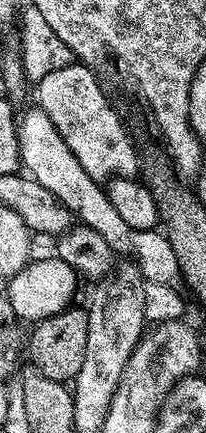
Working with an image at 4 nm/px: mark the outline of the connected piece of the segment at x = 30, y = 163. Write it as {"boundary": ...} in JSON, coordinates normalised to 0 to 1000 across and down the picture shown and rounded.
{"boundary":[[[155,240],[117,266],[102,261],[78,296],[97,379],[136,409],[252,443],[277,462],[335,485],[354,506],[383,508],[403,520],[476,536],[558,589],[602,587],[650,594],[636,598],[670,614],[684,640],[704,649],[825,656],[850,670],[879,667],[888,642],[864,619],[845,573],[825,570],[816,543],[772,529],[631,527],[631,517],[592,508],[592,497],[553,483],[553,471],[534,471],[519,441],[471,413],[427,404],[417,388],[398,388],[398,379],[379,379],[379,360],[359,360],[359,351],[320,342],[320,323],[282,314],[282,296],[262,296],[243,268],[223,268],[223,259],[194,252],[189,242]]]}

